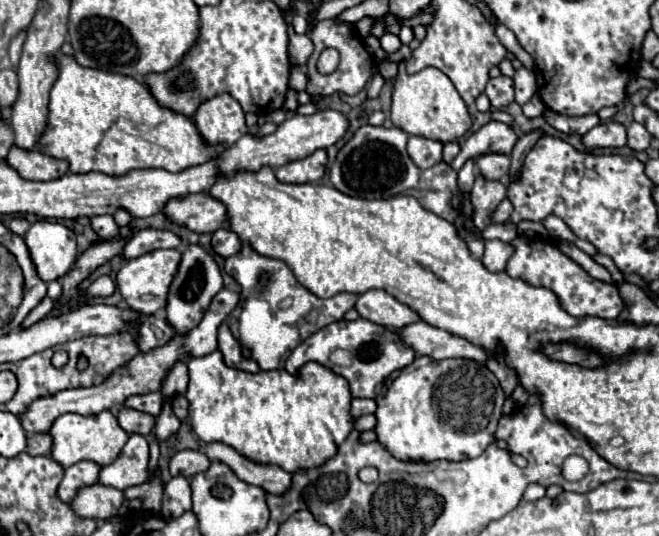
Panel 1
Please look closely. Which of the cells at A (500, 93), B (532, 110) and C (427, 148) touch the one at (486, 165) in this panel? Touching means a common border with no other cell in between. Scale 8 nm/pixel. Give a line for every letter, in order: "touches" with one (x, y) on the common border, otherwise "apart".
A: apart
B: apart
C: apart

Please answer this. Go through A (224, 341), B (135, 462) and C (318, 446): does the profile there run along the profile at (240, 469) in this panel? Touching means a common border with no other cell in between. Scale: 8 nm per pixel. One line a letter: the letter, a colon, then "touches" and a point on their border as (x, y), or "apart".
A: apart
B: apart
C: touches (249, 458)

